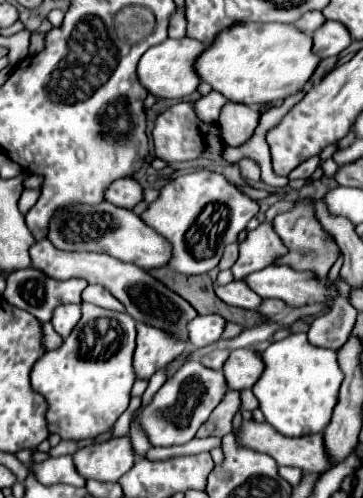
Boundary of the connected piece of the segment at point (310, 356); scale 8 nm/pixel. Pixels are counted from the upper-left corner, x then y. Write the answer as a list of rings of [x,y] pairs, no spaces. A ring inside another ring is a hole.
[[[299,332],[285,340],[273,342],[261,354],[261,360],[265,362],[265,370],[253,386],[253,394],[259,402],[265,422],[283,436],[301,436],[325,430],[331,420],[333,406],[337,404],[339,386],[343,382],[337,354],[333,350],[309,344],[307,334]]]

